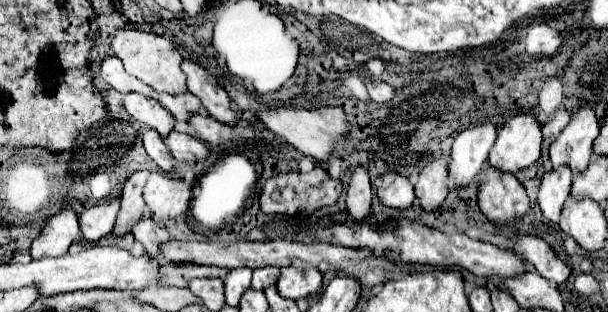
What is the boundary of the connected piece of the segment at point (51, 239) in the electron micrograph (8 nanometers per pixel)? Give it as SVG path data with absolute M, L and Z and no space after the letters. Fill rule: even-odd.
M64 209L46 221L42 233L34 239L30 253L34 259L60 257L66 255L70 245L76 241L80 241L78 215L72 209Z

